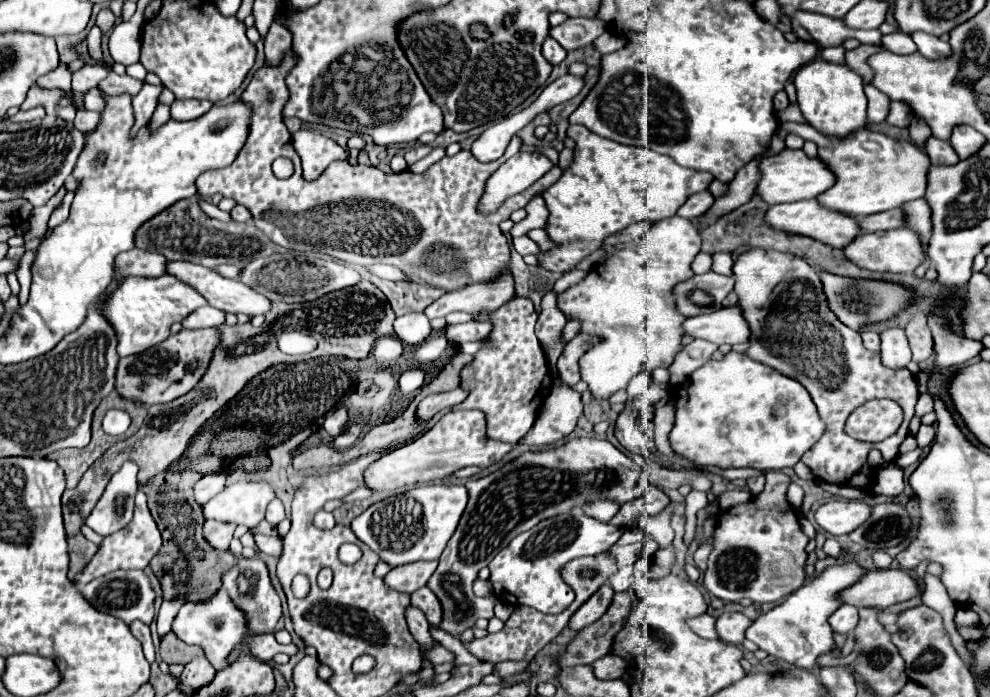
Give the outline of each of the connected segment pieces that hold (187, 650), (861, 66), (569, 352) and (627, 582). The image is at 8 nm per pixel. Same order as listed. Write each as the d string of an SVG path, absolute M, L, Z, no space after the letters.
M169 632L159 646L159 654L161 654L161 660L167 664L187 664L203 652L199 646L187 646L185 642L179 642L179 638Z
M861 44L859 48L847 50L847 54L845 54L847 66L851 66L851 70L855 70L863 78L865 84L871 84L871 80L873 80L873 72L871 72L871 66L867 64L867 58L879 50L883 50L883 46L867 46L867 44L863 46Z
M577 336L575 340L571 340L571 342L565 346L565 350L563 350L563 354L559 356L559 362L557 362L559 378L561 378L565 384L575 386L575 384L581 380L577 362L579 362L579 356L581 356L585 350L589 350L589 346L591 346L593 342L595 342L595 338Z
M623 566L619 568L611 578L609 578L609 586L613 588L613 592L625 592L629 590L633 584L633 566Z

